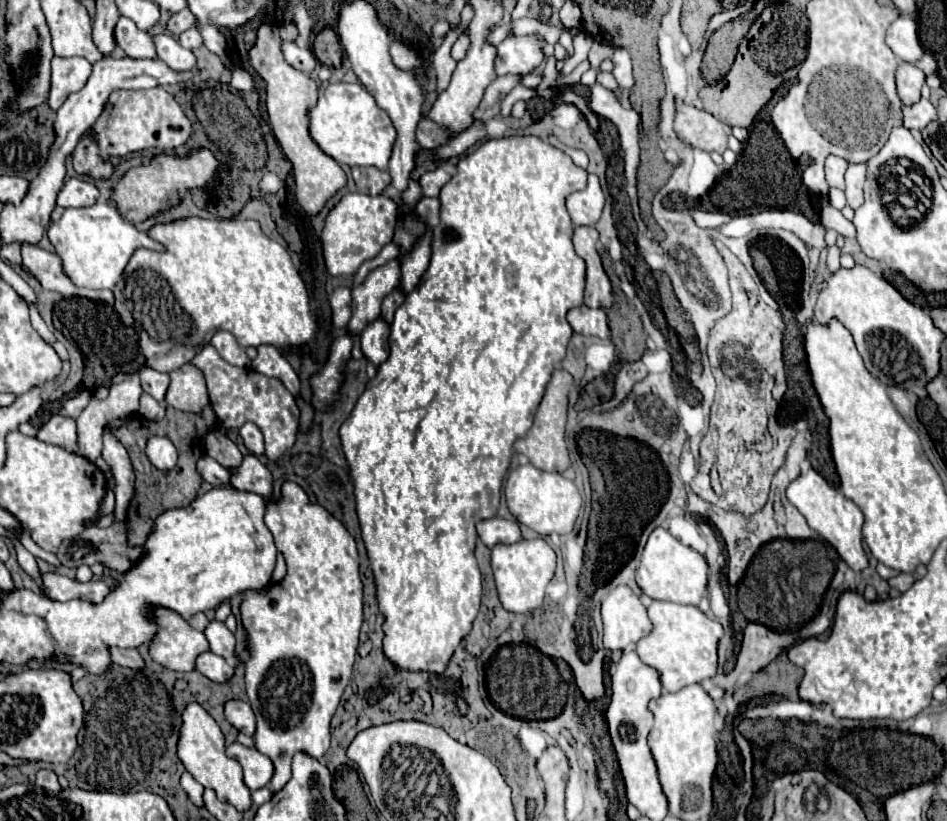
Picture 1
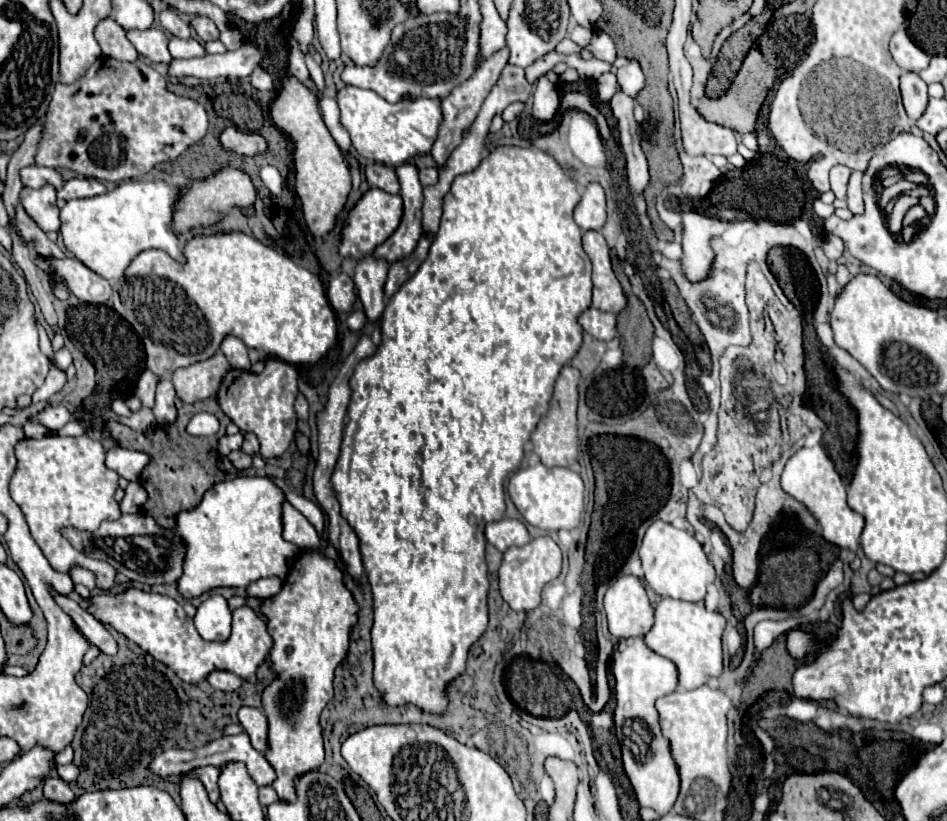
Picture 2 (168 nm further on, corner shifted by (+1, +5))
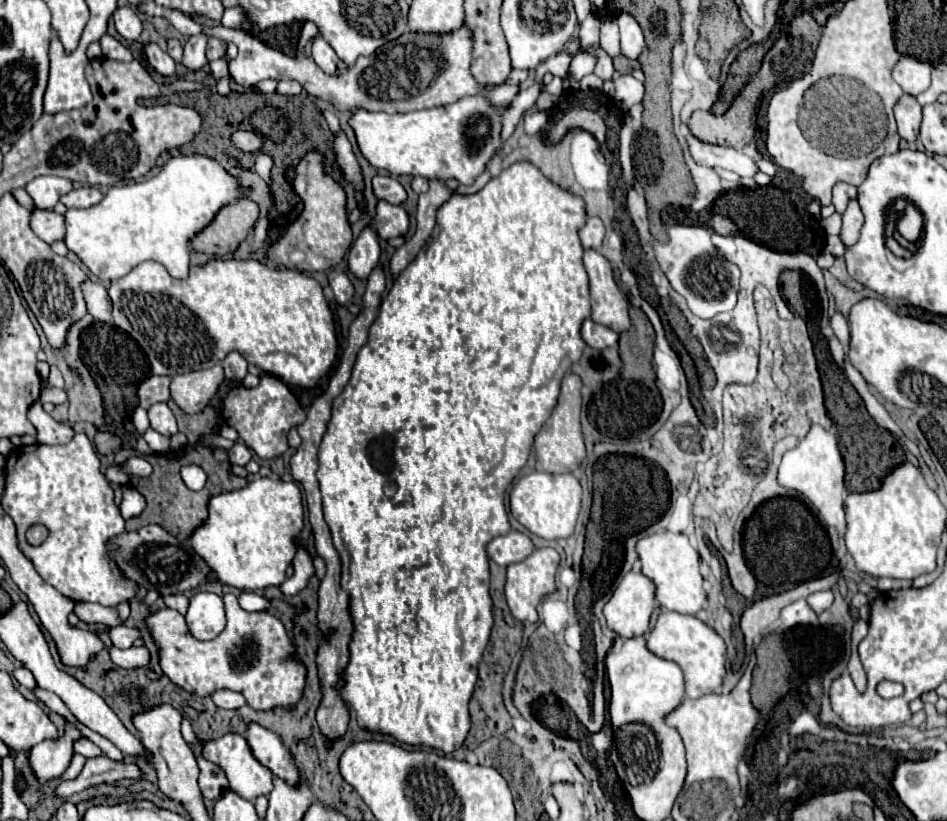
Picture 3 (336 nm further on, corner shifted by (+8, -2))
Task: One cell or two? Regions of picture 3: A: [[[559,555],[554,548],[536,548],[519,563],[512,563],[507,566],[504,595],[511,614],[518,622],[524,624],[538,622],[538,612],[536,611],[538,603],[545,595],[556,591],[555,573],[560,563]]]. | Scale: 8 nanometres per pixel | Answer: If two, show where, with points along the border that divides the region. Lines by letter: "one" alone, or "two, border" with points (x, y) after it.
A: one

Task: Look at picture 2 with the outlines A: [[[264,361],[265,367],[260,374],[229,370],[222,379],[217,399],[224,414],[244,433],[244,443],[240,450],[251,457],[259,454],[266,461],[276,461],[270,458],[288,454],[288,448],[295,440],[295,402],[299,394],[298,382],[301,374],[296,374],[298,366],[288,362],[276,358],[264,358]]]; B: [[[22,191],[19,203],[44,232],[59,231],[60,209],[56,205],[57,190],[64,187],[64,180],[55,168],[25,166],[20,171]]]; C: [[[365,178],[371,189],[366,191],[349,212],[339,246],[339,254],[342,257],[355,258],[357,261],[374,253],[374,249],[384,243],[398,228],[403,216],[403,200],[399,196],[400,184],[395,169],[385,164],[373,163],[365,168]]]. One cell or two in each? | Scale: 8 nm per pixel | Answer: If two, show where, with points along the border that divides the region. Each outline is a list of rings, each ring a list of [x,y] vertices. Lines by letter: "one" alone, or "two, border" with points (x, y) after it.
A: two, border (244, 433), (250, 432), (255, 436), (259, 444), (259, 453)
B: two, border (23, 187), (39, 188), (49, 184), (56, 191)
C: two, border (371, 187), (374, 186), (390, 193), (398, 194)

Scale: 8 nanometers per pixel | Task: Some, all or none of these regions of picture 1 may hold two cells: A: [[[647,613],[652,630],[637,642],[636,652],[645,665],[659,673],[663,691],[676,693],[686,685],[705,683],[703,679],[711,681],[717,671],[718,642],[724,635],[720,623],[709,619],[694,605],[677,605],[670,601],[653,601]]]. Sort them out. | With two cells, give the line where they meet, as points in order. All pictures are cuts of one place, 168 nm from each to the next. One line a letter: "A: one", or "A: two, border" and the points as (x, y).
A: one

